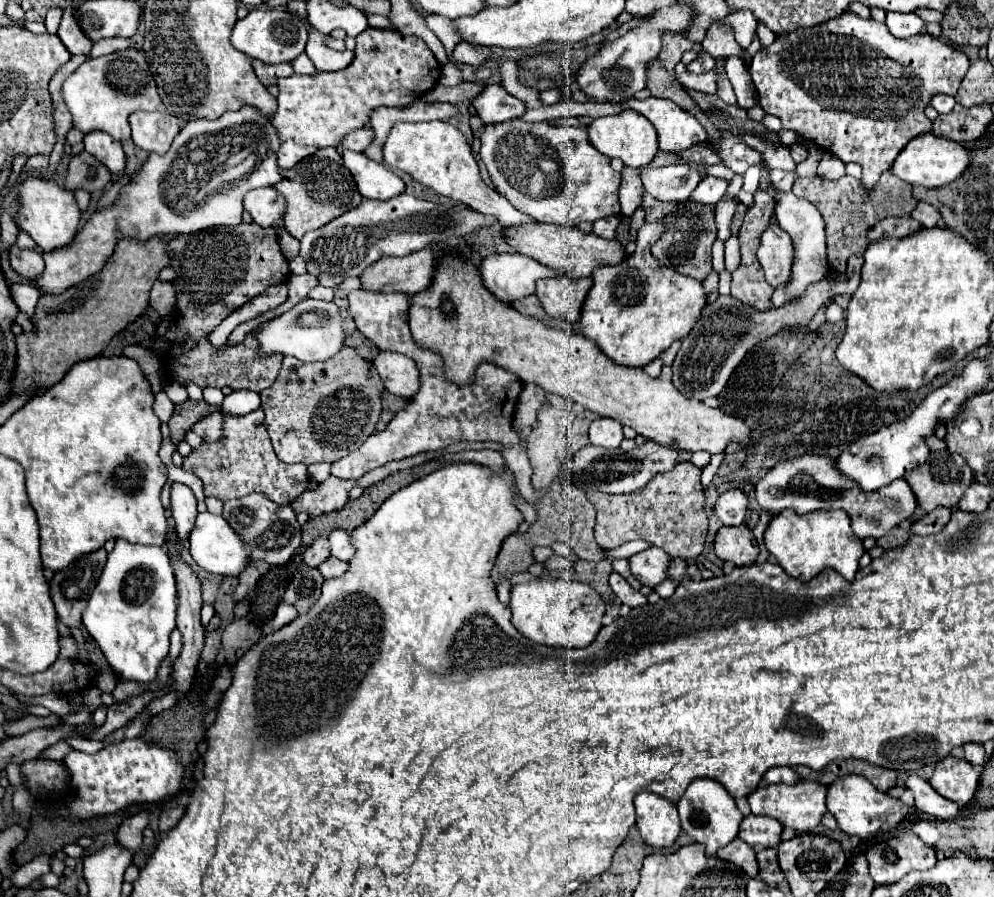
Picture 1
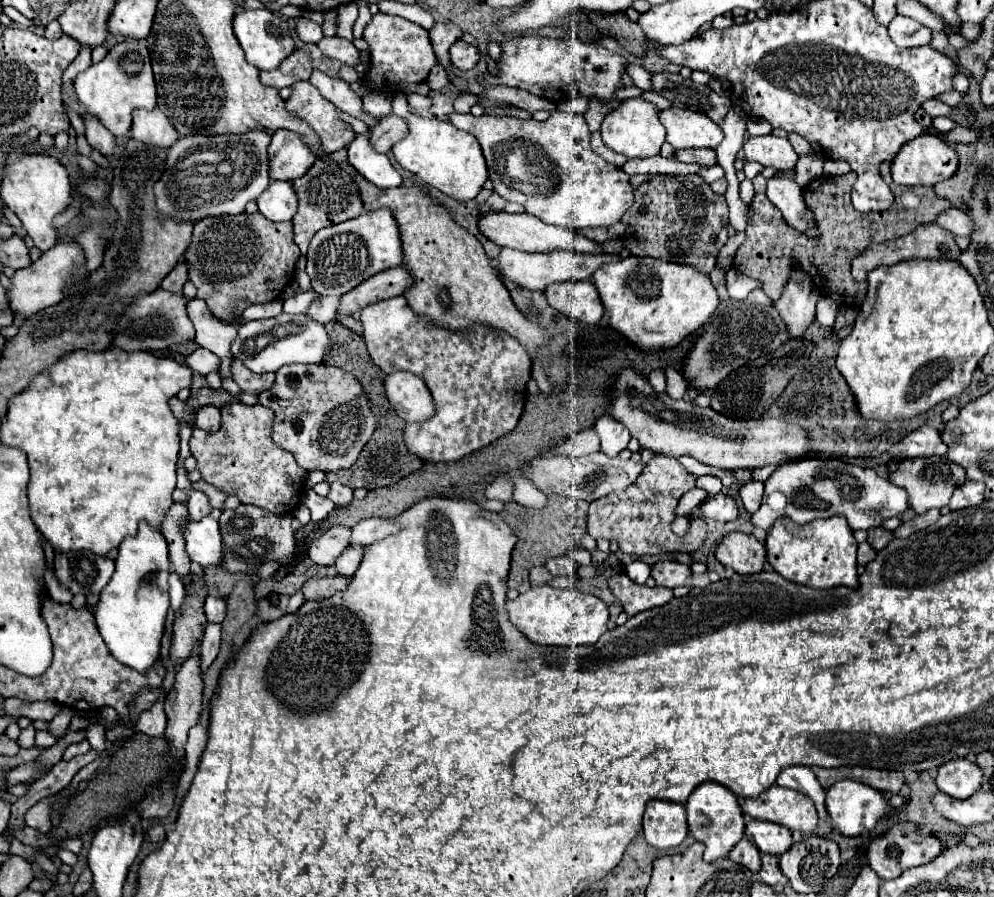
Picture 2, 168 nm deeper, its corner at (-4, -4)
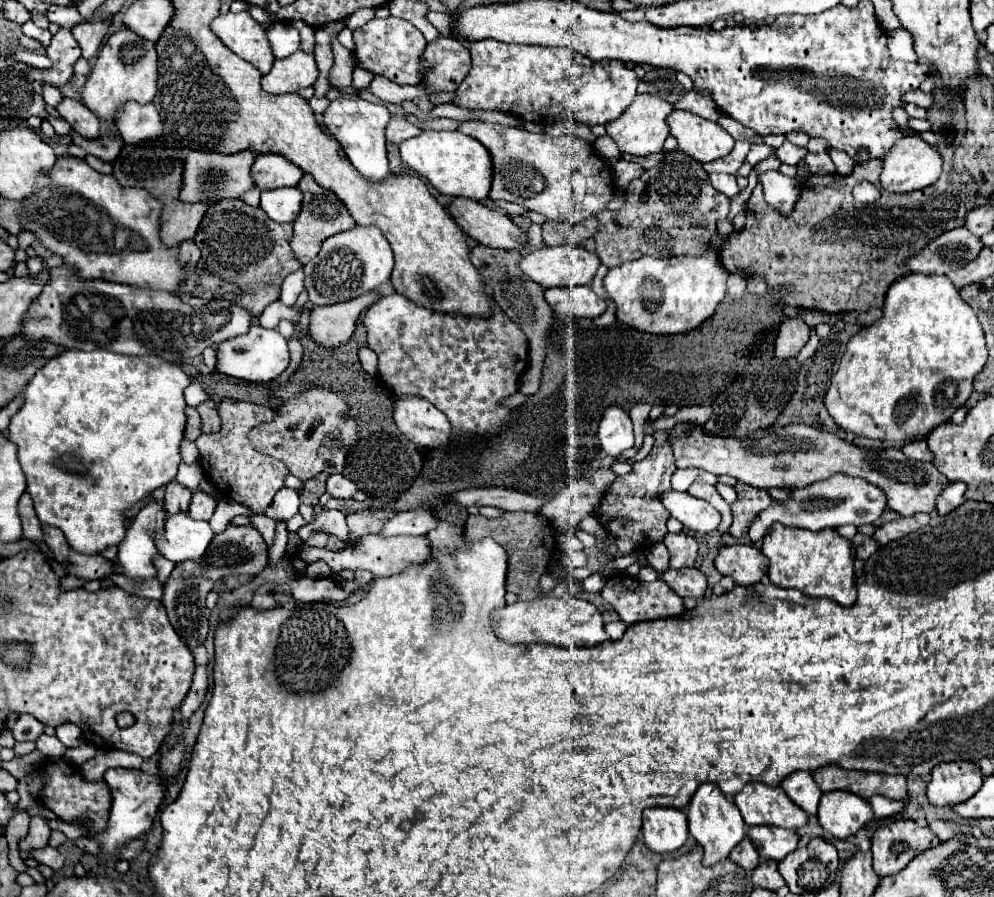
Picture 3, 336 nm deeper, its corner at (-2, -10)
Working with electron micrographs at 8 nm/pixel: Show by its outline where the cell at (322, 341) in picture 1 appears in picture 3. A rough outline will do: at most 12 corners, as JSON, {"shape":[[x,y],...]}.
{"shape":[[251,326],[219,344],[215,368],[247,382],[289,364],[277,330]]}

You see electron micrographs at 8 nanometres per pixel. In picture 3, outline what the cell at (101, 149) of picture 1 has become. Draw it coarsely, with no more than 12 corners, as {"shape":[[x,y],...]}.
{"shape":[[63,98],[57,112],[83,138],[99,138],[97,116]]}

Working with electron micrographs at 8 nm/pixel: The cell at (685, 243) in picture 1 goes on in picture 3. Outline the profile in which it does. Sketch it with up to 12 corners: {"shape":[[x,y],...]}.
{"shape":[[683,150],[599,212],[597,256],[699,256],[729,214]]}

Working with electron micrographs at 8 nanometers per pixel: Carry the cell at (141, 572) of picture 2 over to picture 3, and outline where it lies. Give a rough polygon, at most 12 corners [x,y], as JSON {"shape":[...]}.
{"shape":[[163,502],[139,510],[119,544],[127,578],[155,578],[153,536],[163,532]]}

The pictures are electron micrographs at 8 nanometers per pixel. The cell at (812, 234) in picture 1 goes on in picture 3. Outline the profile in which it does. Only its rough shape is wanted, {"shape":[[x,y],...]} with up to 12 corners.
{"shape":[[779,170],[759,176],[767,204],[781,214],[793,210],[799,198],[795,178]]}

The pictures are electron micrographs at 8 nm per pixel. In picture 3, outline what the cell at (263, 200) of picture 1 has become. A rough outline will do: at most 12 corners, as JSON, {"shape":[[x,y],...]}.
{"shape":[[299,188],[261,192],[261,208],[275,222],[299,216]]}

